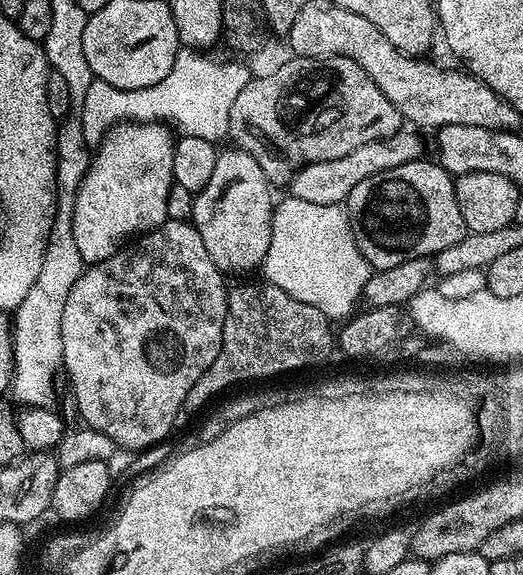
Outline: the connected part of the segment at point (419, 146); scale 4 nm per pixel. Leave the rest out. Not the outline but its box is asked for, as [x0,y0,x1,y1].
[289,130,424,206]

